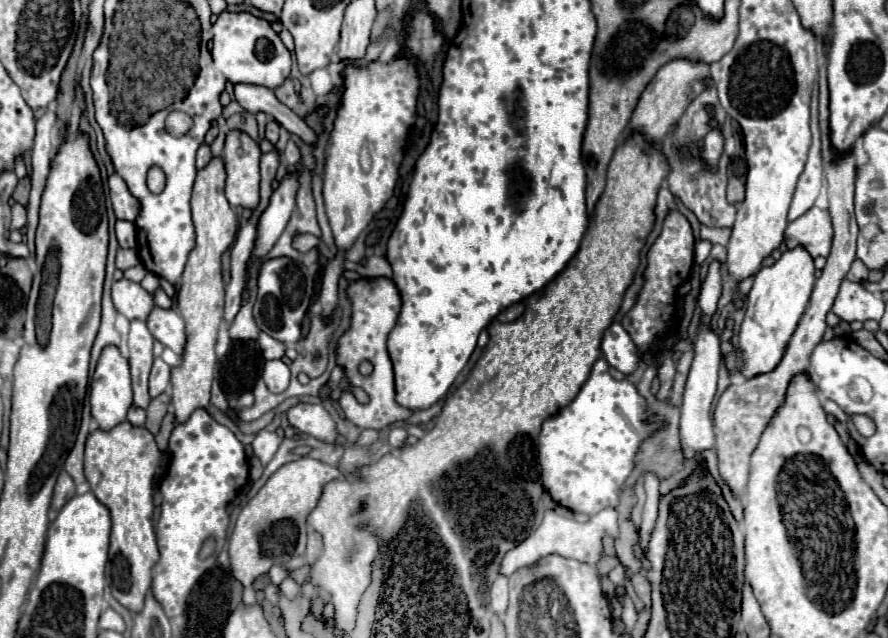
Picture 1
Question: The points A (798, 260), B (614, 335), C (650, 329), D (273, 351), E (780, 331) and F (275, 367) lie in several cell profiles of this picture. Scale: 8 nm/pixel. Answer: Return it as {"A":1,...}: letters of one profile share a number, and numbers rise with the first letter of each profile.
{"A":1,"B":2,"C":3,"D":4,"E":1,"F":5}

